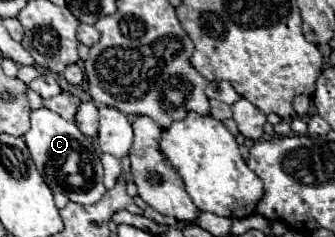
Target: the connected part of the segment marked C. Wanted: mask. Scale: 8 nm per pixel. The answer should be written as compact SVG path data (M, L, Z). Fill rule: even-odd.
M42 107L30 113L30 131L24 135L28 151L34 159L38 173L50 185L52 191L64 191L70 201L90 205L96 203L106 187L104 187L104 167L96 153L94 143L82 135L74 121L62 119L58 113ZM76 165L76 167L74 167Z

